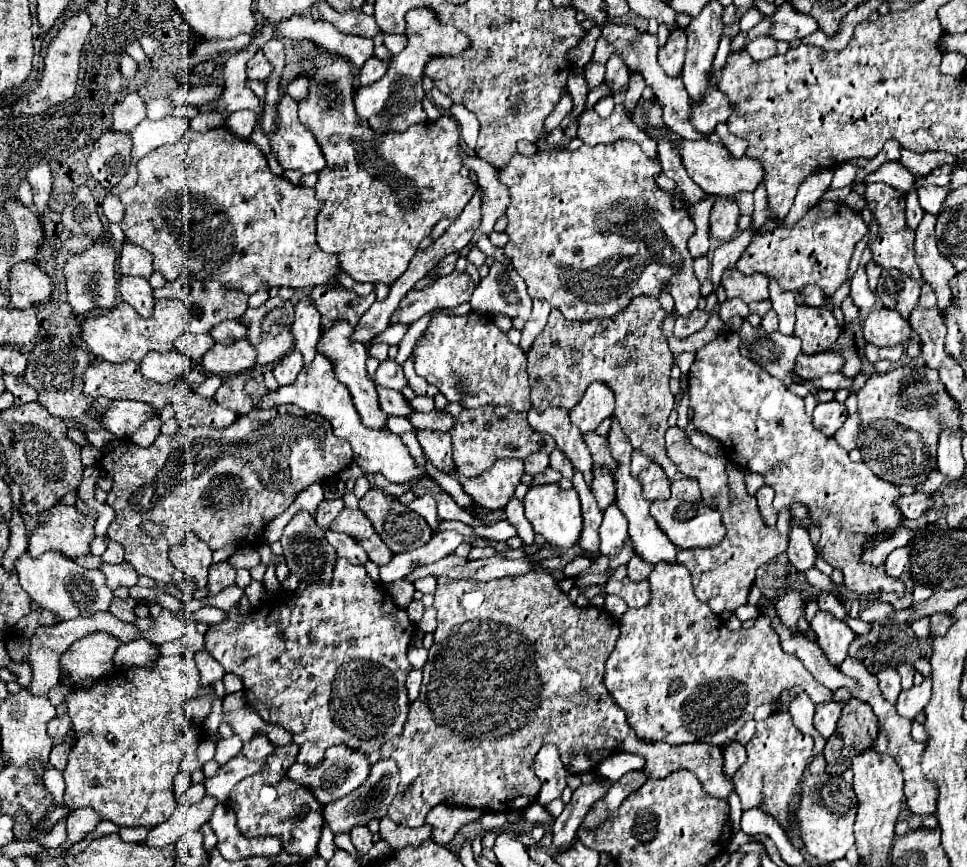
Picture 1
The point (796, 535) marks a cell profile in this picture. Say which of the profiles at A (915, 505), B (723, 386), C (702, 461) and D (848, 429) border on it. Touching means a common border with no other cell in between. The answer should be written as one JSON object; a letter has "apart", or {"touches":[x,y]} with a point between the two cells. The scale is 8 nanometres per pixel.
{"A":"apart","B":{"touches":[800,528]},"C":"apart","D":"apart"}

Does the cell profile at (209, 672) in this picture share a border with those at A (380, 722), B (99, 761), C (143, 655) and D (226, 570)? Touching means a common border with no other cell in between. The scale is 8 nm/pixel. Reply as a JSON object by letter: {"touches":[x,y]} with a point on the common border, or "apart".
{"A":{"touches":[216,660]},"B":{"touches":[199,673]},"C":"apart","D":"apart"}

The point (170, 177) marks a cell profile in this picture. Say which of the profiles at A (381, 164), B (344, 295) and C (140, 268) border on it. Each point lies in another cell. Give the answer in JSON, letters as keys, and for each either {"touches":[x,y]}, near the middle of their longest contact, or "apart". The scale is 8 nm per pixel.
{"A":{"touches":[316,233]},"B":{"touches":[326,286]},"C":{"touches":[145,249]}}

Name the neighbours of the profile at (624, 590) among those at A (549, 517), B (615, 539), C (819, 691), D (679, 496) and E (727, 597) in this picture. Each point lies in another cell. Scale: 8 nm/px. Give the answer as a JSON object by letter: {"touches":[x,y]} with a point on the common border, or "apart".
{"A":"apart","B":"apart","C":{"touches":[649,598]},"D":"apart","E":"apart"}

